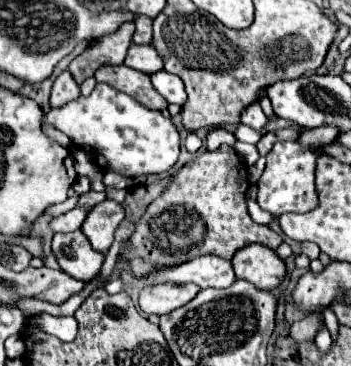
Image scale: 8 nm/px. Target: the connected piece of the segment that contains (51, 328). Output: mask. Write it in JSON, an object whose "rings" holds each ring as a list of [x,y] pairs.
{"rings":[[[38,314],[38,316],[32,316],[32,318],[28,320],[28,324],[26,324],[26,328],[24,328],[22,332],[30,330],[30,326],[36,326],[36,330],[40,328],[42,332],[46,330],[46,334],[52,334],[52,336],[56,336],[56,338],[60,338],[60,340],[74,340],[74,338],[76,338],[76,332],[78,332],[78,322],[74,320],[74,316],[50,316],[50,314]]]}

